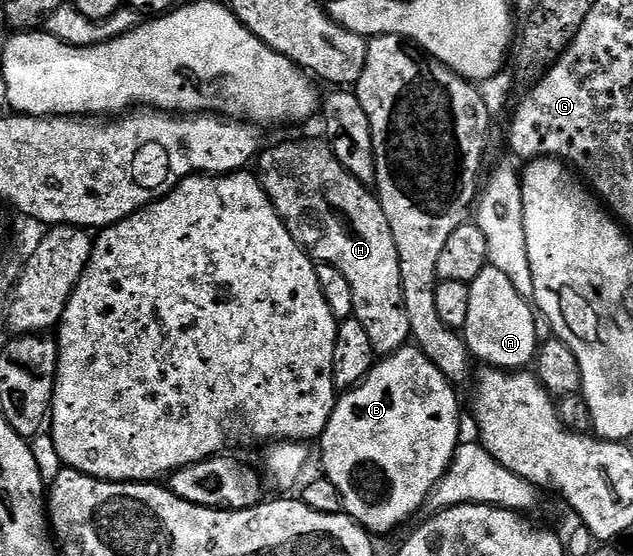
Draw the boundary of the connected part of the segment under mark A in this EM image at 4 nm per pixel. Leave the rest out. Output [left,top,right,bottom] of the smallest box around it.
[461,265,541,371]

